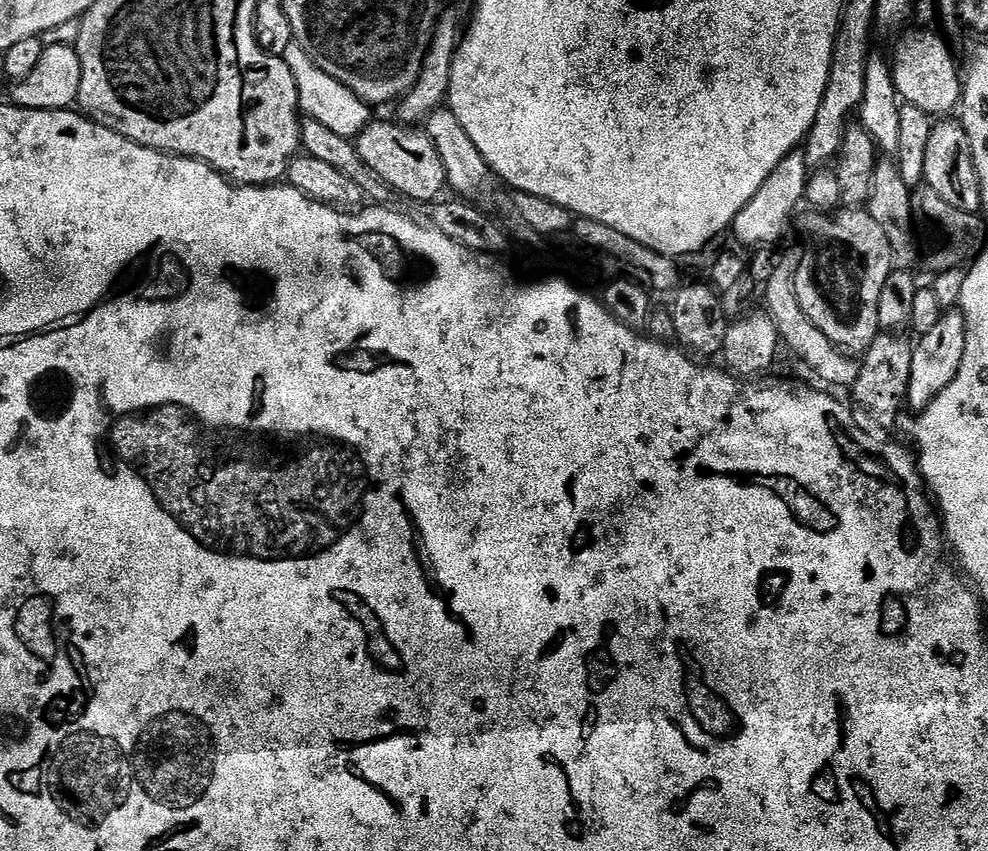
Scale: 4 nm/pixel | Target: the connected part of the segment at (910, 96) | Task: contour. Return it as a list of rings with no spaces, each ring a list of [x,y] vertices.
[[[910,32],[895,41],[896,53],[890,56],[893,82],[899,99],[910,106],[918,106],[918,110],[926,110],[926,114],[933,118],[947,117],[957,111],[962,100],[961,69],[960,72],[956,69],[956,60],[944,45],[942,37],[932,32]]]

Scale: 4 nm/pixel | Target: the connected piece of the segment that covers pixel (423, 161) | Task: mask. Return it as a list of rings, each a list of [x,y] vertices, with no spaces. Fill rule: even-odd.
[[[376,120],[367,124],[355,138],[354,143],[362,162],[393,193],[401,192],[412,200],[435,201],[439,197],[436,195],[445,191],[446,181],[442,158],[438,158],[434,142],[430,142],[427,131],[389,120]]]

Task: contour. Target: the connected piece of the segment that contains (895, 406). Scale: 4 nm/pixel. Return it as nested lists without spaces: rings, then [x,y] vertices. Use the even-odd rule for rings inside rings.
[[[881,332],[872,340],[864,353],[859,376],[850,389],[857,404],[877,423],[881,429],[891,429],[896,416],[905,405],[909,382],[910,367],[913,362],[913,343],[894,332]]]

